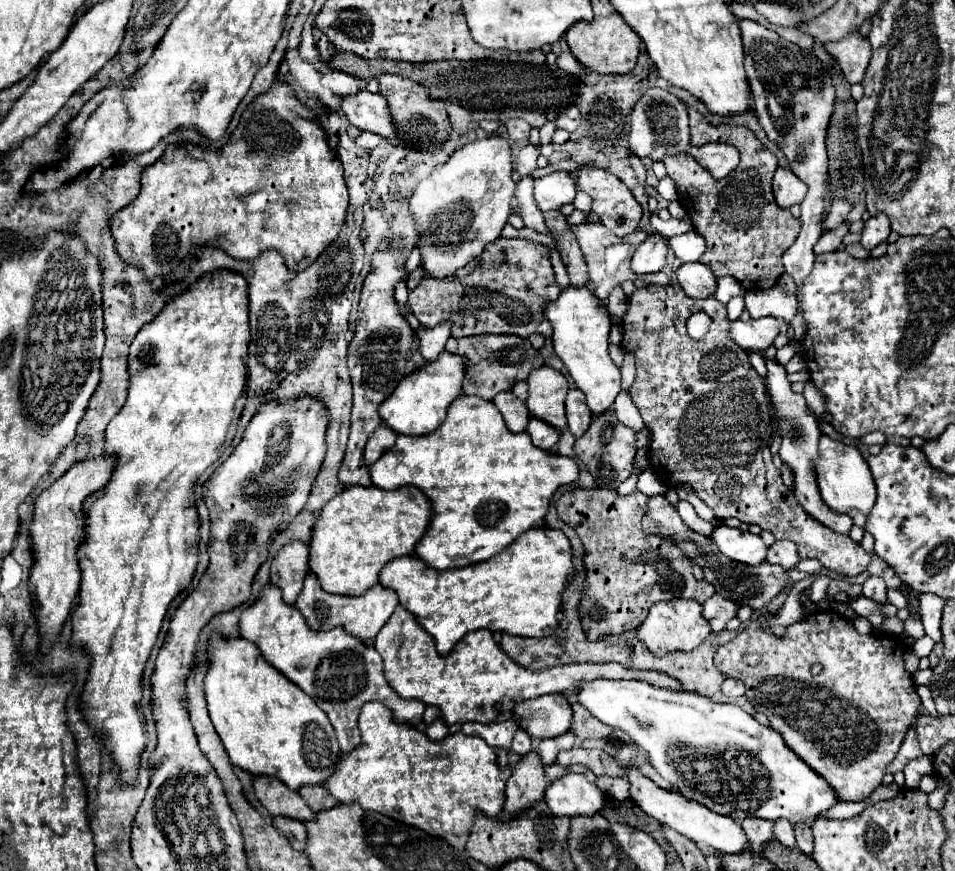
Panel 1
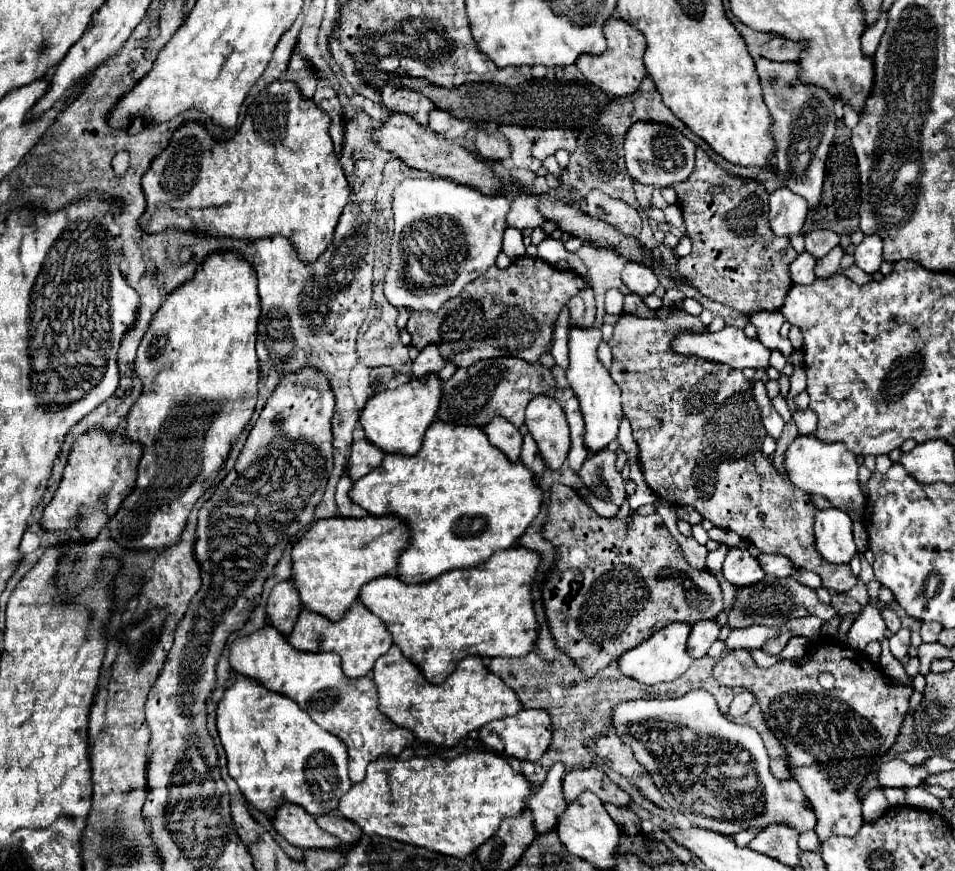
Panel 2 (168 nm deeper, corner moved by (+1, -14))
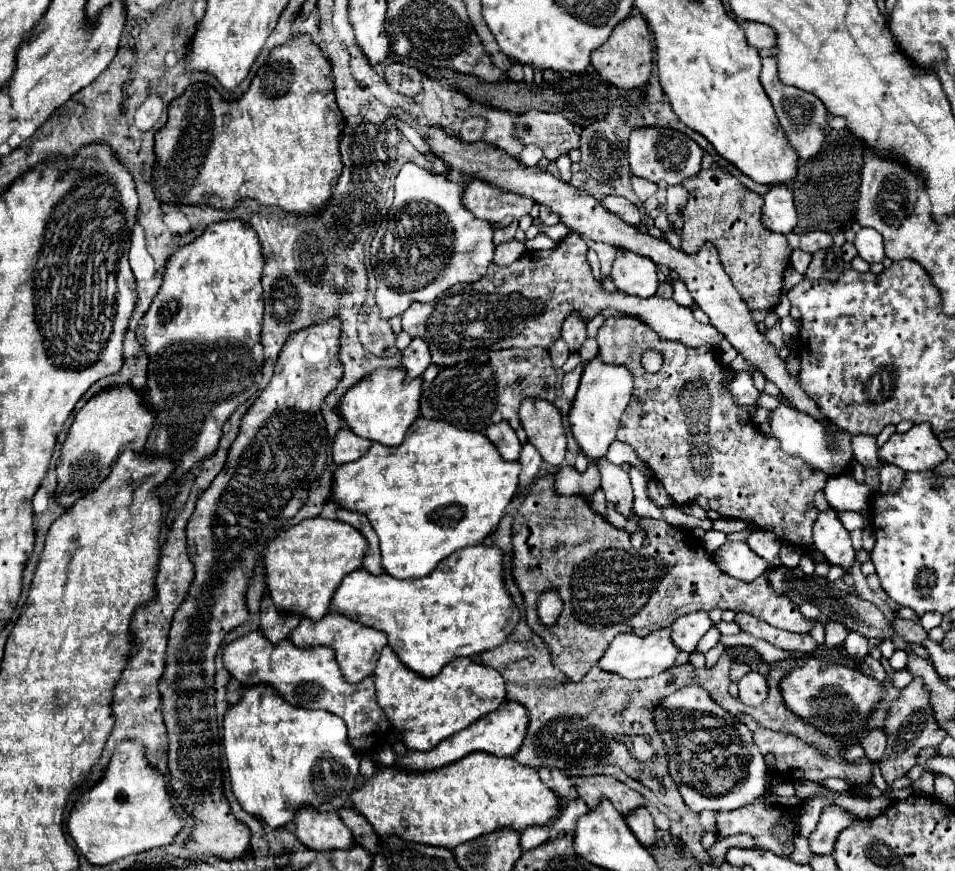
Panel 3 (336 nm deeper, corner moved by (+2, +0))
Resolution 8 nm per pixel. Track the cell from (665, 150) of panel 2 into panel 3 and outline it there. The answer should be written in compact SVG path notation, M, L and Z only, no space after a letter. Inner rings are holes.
M636 128L630 134L630 144L628 144L630 170L634 176L652 182L680 184L684 178L690 178L700 170L702 154L704 150L692 138L674 128Z

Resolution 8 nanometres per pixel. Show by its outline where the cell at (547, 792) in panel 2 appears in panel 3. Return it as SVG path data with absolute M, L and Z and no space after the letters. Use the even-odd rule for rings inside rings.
M546 824L544 828L540 828L540 826L526 828L526 830L522 832L522 836L520 836L520 848L522 848L522 852L526 852L526 850L530 850L530 848L536 848L536 846L540 846L542 842L546 842L550 830L552 830L552 824Z

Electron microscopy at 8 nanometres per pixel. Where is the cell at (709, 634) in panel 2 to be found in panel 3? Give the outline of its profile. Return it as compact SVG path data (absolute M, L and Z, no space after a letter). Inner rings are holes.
M690 612L688 616L680 616L680 620L672 624L672 640L680 650L690 654L710 626L712 620L706 612Z

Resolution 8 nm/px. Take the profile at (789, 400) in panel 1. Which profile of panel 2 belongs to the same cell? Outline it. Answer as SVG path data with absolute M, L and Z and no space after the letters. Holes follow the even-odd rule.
M837 508L817 510L815 516L815 546L817 552L831 564L849 564L857 554L851 534L853 520Z

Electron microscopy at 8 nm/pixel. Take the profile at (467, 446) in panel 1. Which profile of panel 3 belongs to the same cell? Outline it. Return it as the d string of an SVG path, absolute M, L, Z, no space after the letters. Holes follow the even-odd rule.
M420 416L408 428L406 440L400 446L388 448L374 442L362 458L338 466L334 472L332 498L344 508L368 516L380 538L384 570L394 578L412 580L428 576L436 564L452 552L482 544L496 530L506 506L512 502L518 488L518 474L520 462L504 462L500 452L488 444L488 436Z

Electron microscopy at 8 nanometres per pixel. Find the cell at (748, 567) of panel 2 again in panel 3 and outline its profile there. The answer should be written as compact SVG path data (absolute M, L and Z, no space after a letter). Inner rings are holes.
M726 542L716 554L714 560L722 572L738 580L754 580L768 570L768 562L756 556L746 542Z

